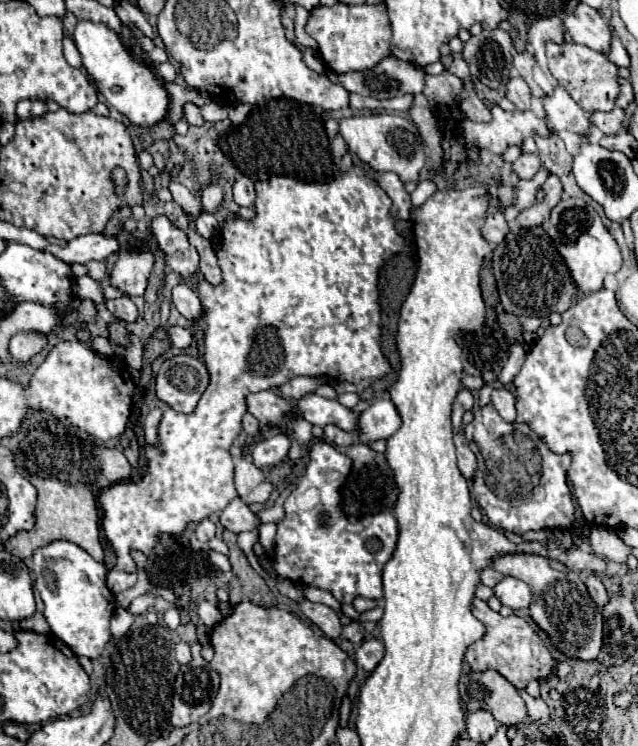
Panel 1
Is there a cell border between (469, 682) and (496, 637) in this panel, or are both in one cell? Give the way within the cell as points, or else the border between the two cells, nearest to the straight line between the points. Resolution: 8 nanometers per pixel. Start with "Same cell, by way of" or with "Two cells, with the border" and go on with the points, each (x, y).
Two cells, with the border (472, 670), (482, 672), (486, 669), (494, 669), (494, 671), (498, 671), (500, 675), (503, 675), (519, 690)

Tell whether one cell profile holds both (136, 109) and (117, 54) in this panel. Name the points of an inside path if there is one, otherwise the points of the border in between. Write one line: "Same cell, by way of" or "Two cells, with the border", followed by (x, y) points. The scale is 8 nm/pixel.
Same cell, by way of (128, 82)

